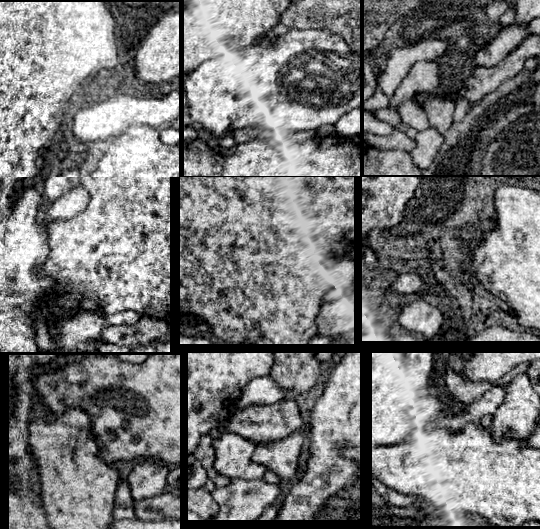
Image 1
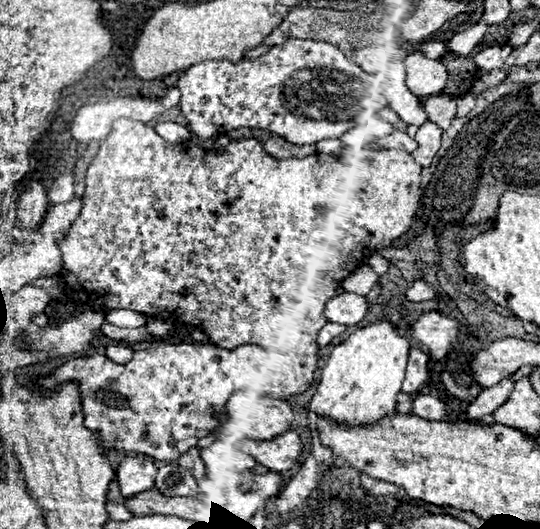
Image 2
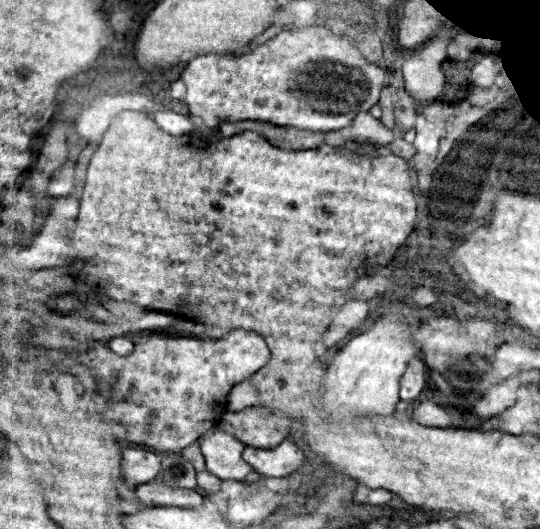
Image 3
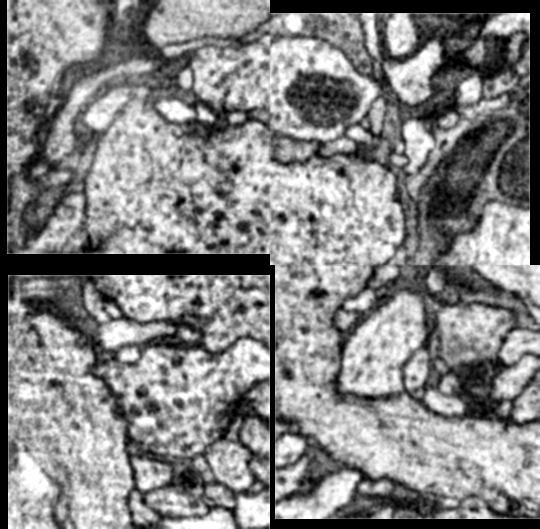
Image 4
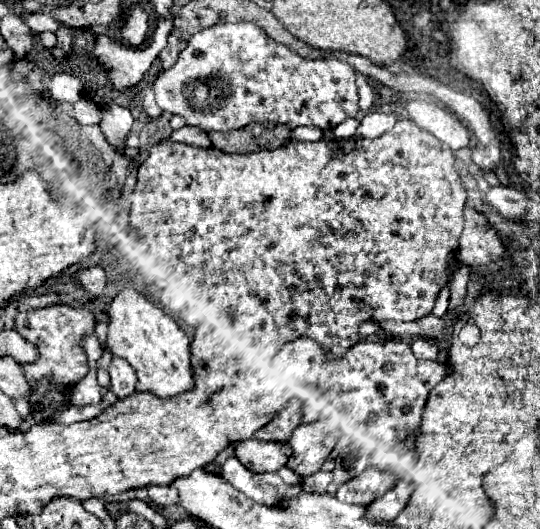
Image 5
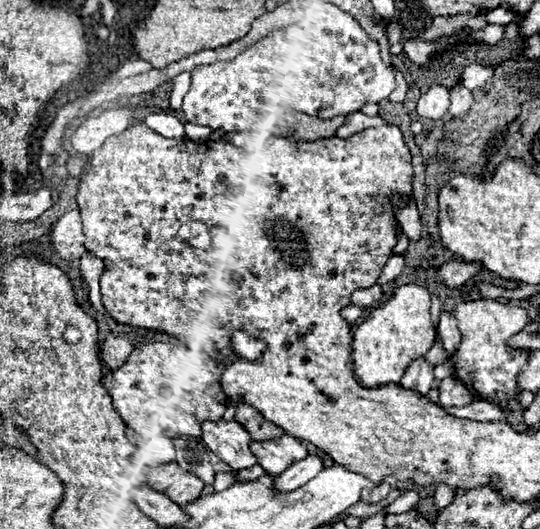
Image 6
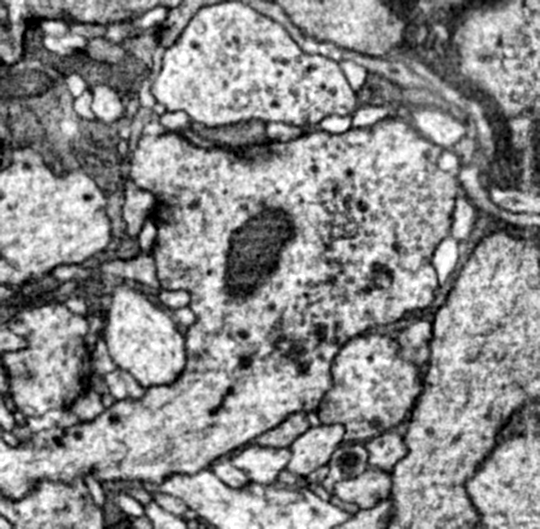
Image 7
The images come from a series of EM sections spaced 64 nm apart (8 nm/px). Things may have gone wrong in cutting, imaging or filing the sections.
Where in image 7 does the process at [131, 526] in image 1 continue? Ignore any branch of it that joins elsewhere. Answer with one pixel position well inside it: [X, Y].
[285, 526]

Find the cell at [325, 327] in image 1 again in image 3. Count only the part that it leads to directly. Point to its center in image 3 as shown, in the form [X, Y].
[349, 315]

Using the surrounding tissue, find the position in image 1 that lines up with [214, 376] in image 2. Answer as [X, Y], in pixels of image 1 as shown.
[227, 366]

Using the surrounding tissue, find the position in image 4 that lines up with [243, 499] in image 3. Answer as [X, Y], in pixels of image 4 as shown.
[250, 509]

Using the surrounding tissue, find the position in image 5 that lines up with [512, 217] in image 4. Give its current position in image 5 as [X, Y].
[11, 200]

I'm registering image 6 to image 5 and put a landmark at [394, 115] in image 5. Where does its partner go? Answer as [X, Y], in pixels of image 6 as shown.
[147, 118]

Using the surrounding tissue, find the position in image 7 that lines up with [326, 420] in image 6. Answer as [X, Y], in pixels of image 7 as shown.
[216, 428]

